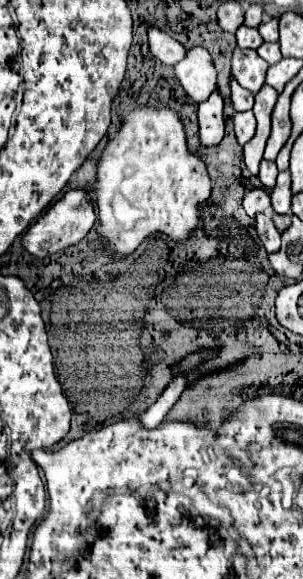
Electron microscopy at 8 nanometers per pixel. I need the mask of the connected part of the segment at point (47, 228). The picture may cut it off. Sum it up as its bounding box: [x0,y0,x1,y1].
[23,190,95,258]

